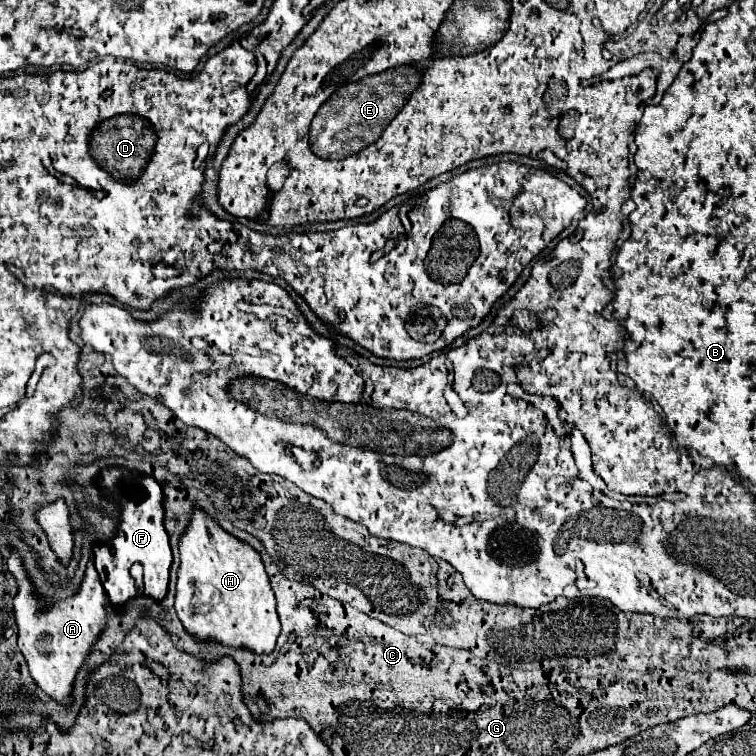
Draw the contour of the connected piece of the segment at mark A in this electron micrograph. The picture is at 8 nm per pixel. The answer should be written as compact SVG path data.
M12 552L6 564L8 570L16 576L20 588L18 596L14 598L14 616L18 624L18 648L26 658L30 676L46 696L62 706L68 706L72 704L72 688L78 670L86 662L100 634L106 630L106 594L96 568L92 566L92 562L88 564L82 590L76 596L60 600L58 608L48 608L42 612L36 606L36 594L32 592L32 582L22 568L20 556Z

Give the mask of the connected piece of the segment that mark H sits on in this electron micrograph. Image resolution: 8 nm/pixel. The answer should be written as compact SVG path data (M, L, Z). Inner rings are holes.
M194 510L180 538L180 560L176 612L188 634L230 648L246 648L254 654L270 654L280 634L280 620L258 552L224 532L202 510Z

